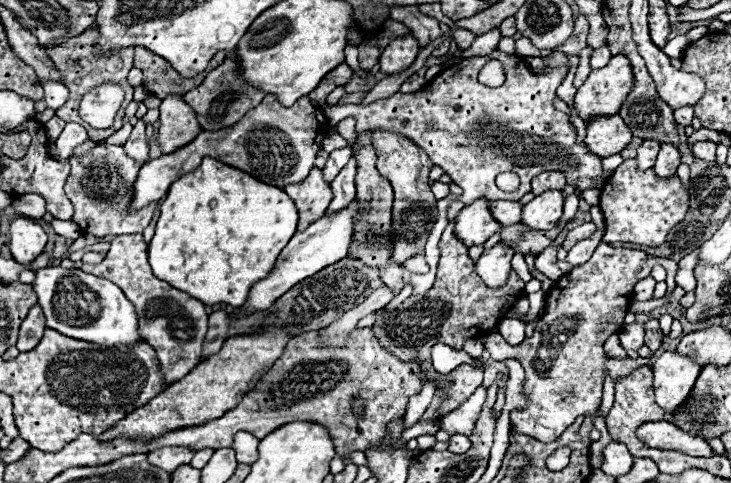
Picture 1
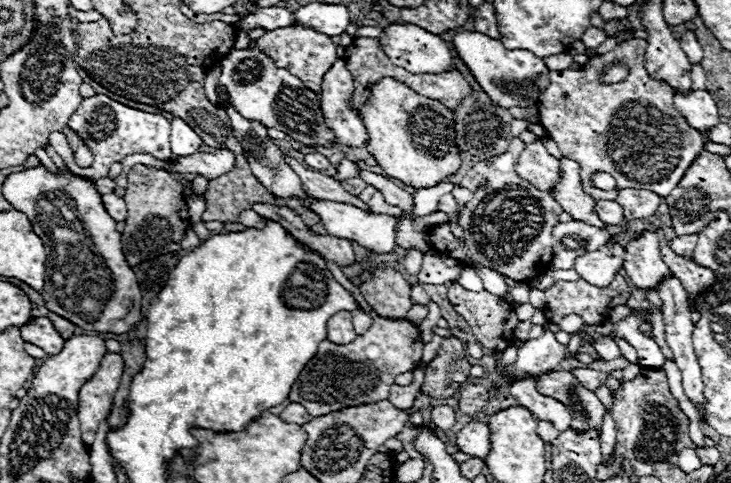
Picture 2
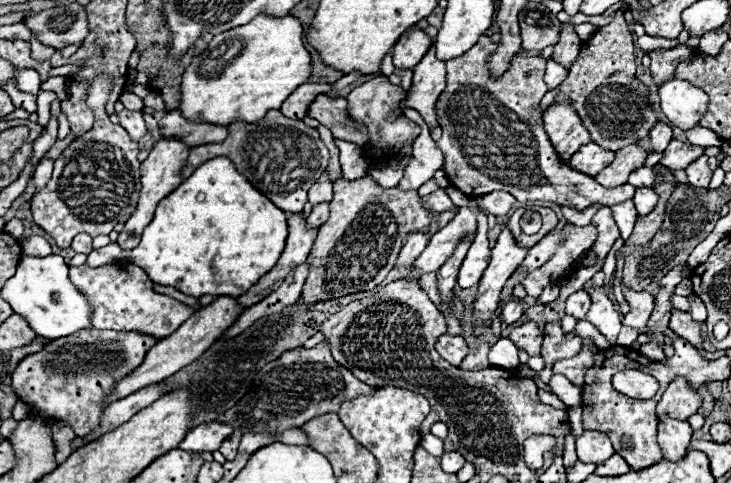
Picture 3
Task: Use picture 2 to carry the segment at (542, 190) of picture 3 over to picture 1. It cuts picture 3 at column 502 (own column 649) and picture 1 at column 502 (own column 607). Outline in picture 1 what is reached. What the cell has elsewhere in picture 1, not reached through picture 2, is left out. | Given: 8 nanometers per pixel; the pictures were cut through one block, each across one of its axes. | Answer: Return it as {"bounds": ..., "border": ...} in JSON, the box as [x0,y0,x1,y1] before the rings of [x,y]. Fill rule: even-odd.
{"bounds":[324,50,602,204],"border":[[[494,50],[492,54],[476,56],[444,70],[418,92],[396,92],[394,96],[376,100],[364,108],[358,104],[334,104],[326,106],[324,114],[330,124],[354,116],[356,136],[368,130],[386,130],[406,136],[462,188],[458,200],[464,204],[470,204],[480,196],[492,200],[520,200],[530,192],[532,178],[548,170],[564,170],[566,182],[574,188],[596,188],[594,180],[602,180],[602,162],[588,154],[584,146],[576,144],[576,132],[570,130],[572,124],[568,116],[554,108],[556,88],[566,74],[568,66],[558,66],[552,72],[538,76],[520,56]],[[490,60],[500,60],[504,66],[506,82],[498,88],[488,88],[478,82],[478,72]],[[432,122],[436,124],[436,130],[430,128]],[[502,172],[516,172],[520,176],[520,188],[516,192],[508,194],[496,186],[494,178]]]}

